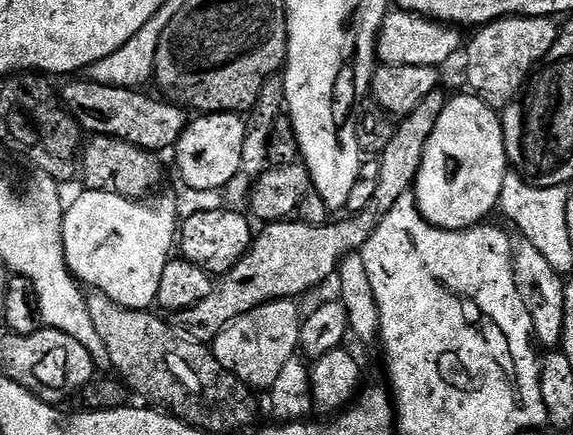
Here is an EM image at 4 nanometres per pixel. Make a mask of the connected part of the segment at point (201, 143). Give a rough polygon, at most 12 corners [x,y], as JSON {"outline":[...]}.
{"outline":[[194,118],[175,148],[193,191],[220,192],[239,173],[245,119]]}

